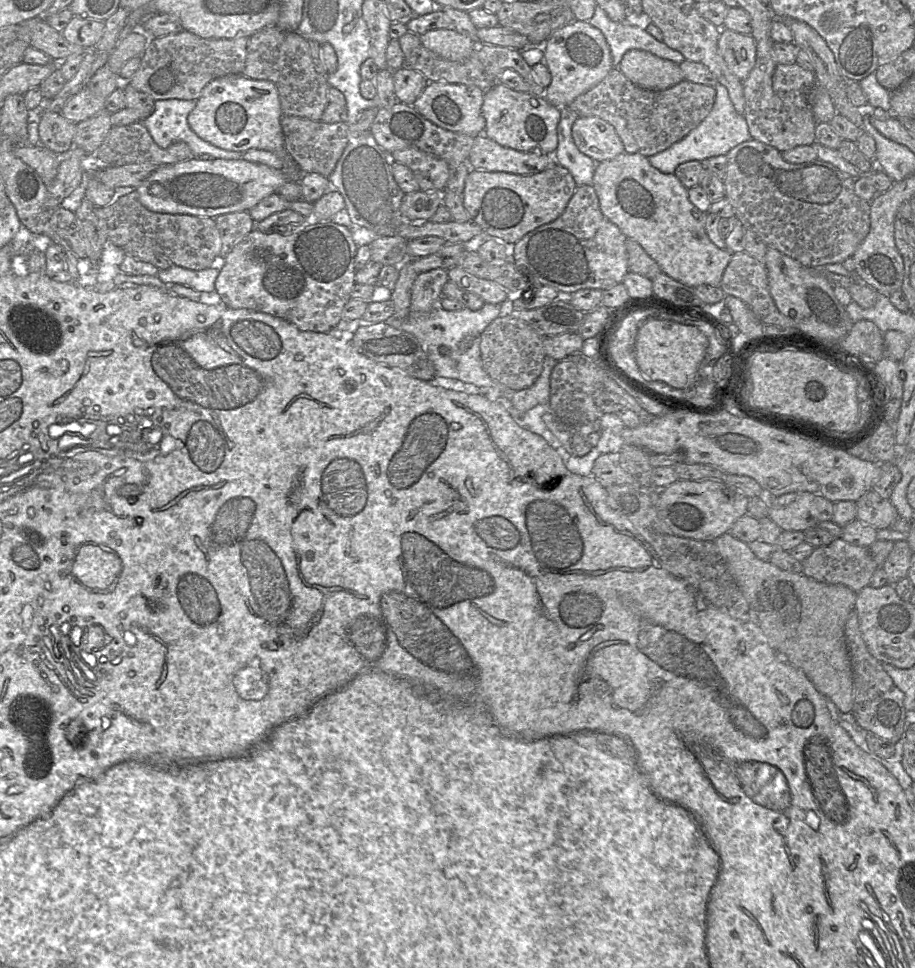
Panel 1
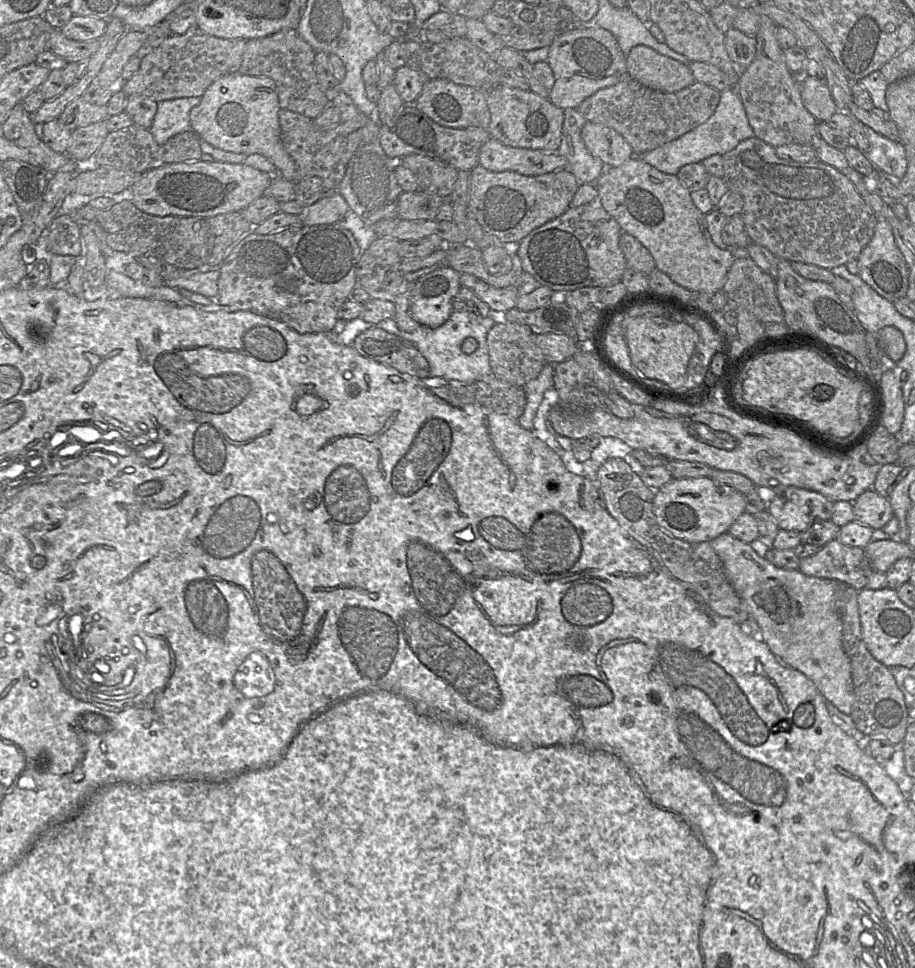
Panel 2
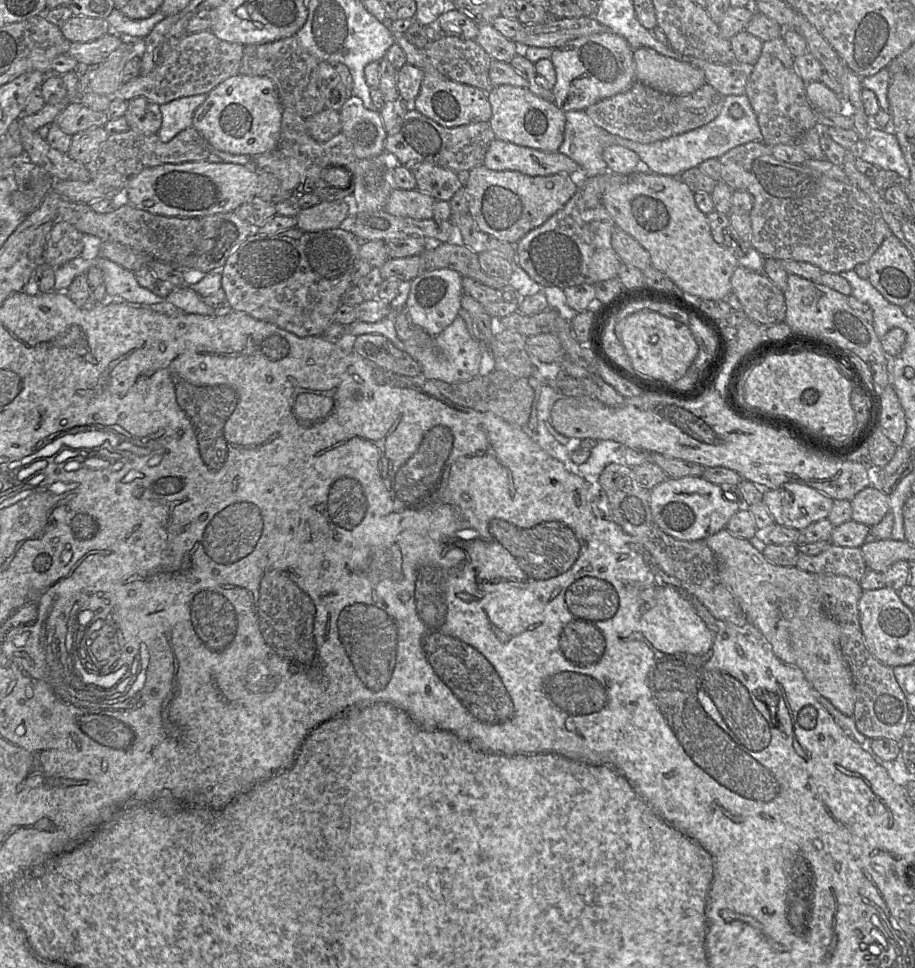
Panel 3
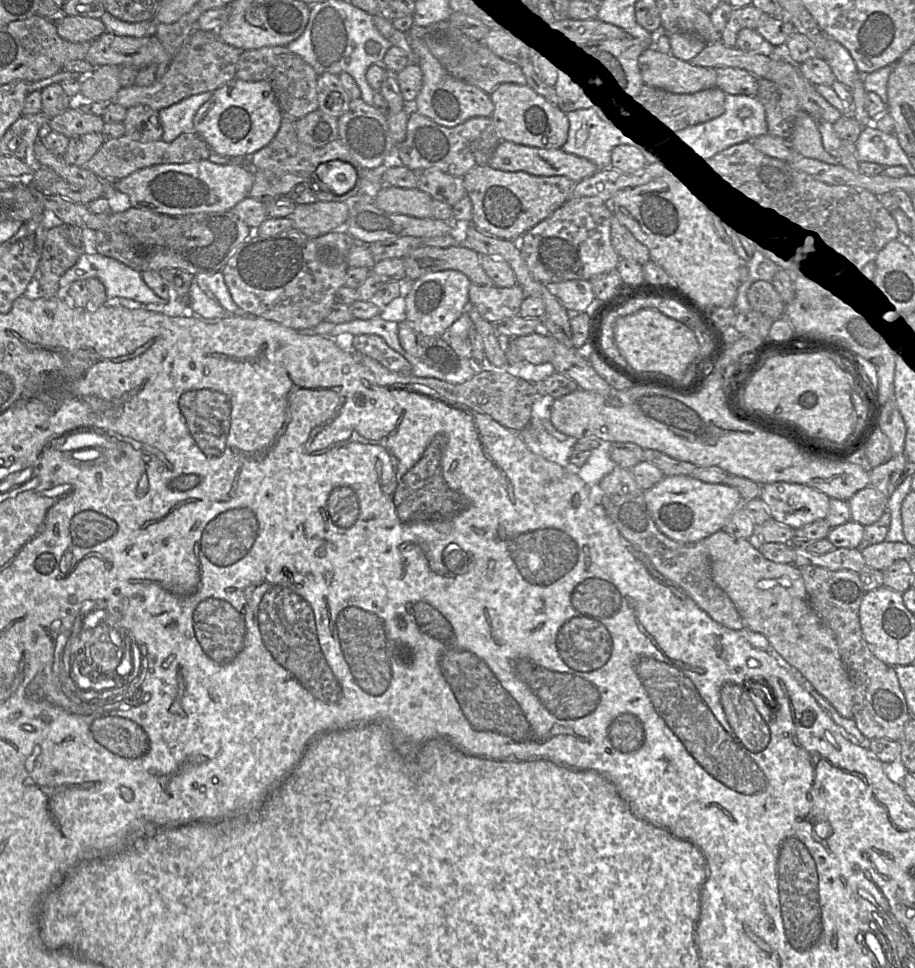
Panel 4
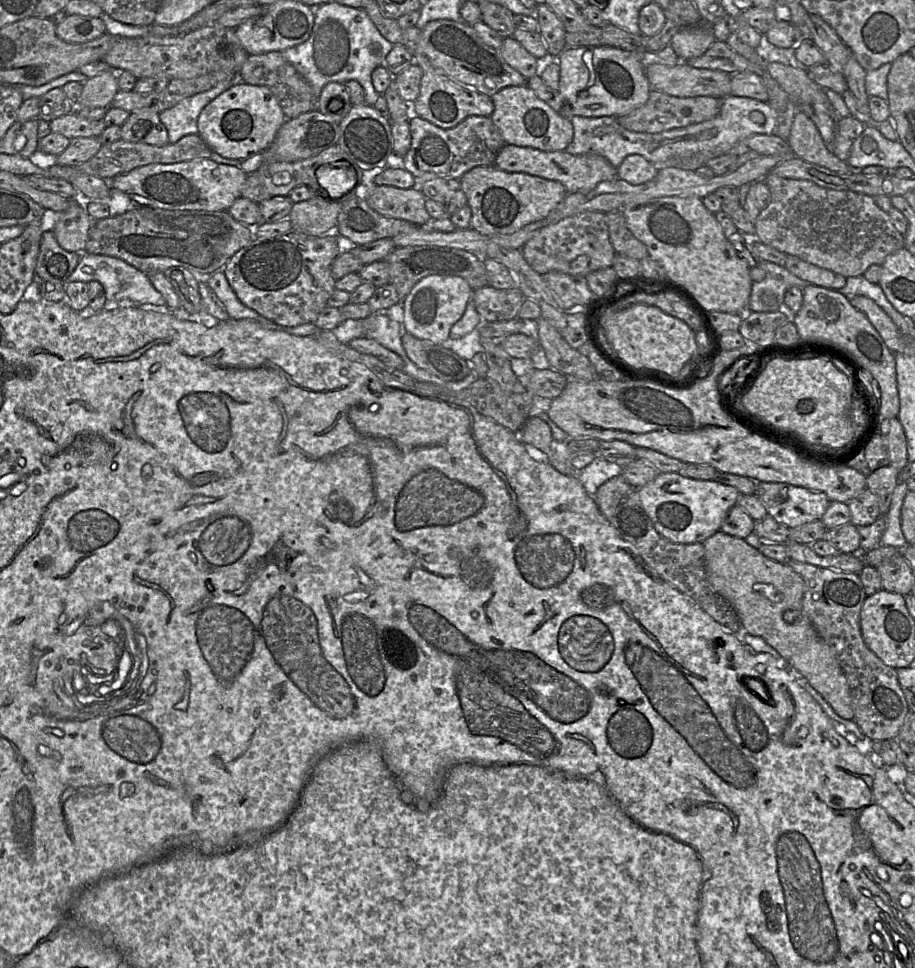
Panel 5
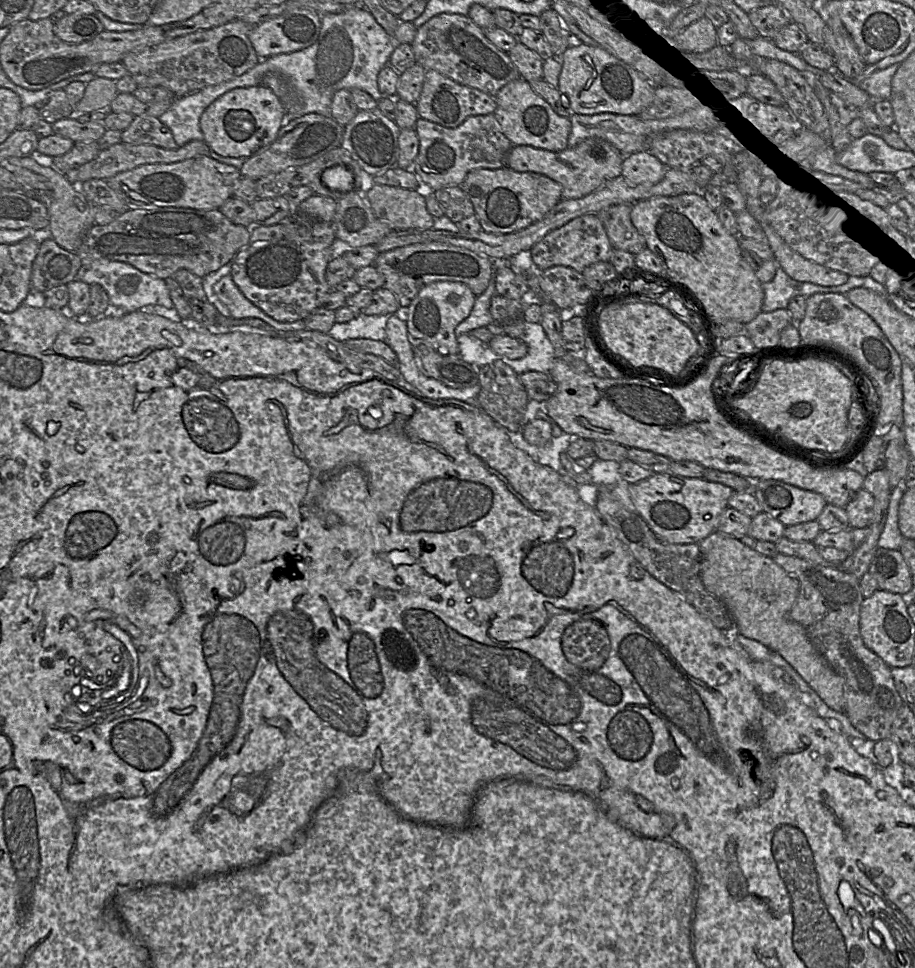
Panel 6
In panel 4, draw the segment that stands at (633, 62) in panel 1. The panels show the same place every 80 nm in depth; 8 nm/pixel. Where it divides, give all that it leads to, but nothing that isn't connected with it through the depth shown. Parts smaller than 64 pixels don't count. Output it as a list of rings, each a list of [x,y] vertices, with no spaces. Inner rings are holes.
[[[654,47],[641,53],[638,65],[643,86],[650,88],[675,94],[693,94],[716,87],[716,69],[694,66]]]

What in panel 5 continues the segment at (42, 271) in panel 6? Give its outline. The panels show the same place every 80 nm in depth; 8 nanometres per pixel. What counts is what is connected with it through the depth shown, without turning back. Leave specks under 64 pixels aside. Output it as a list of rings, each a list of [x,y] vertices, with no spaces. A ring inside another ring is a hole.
[[[53,231],[44,232],[41,238],[40,250],[37,257],[33,281],[37,284],[44,282],[65,283],[80,261],[80,253],[69,252],[63,249],[57,242]]]

